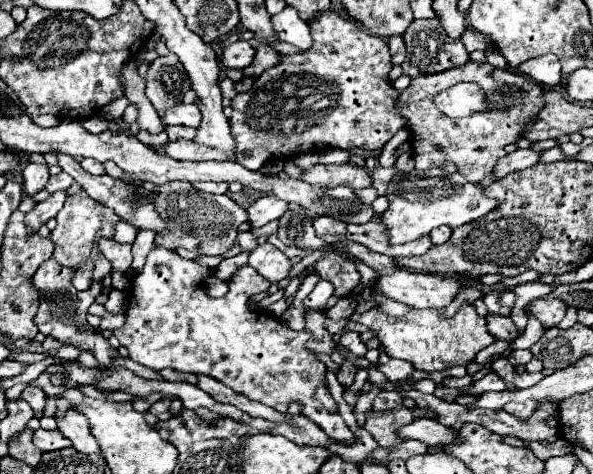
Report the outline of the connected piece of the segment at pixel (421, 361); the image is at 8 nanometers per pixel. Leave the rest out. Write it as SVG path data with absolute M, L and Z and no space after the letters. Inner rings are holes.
M471 303L461 305L461 309L445 319L439 309L411 309L403 317L393 317L381 311L381 307L371 307L359 317L359 323L377 331L379 341L385 345L387 355L395 359L405 359L423 371L441 371L453 365L467 365L473 357L495 339L487 331L485 319L475 311Z

